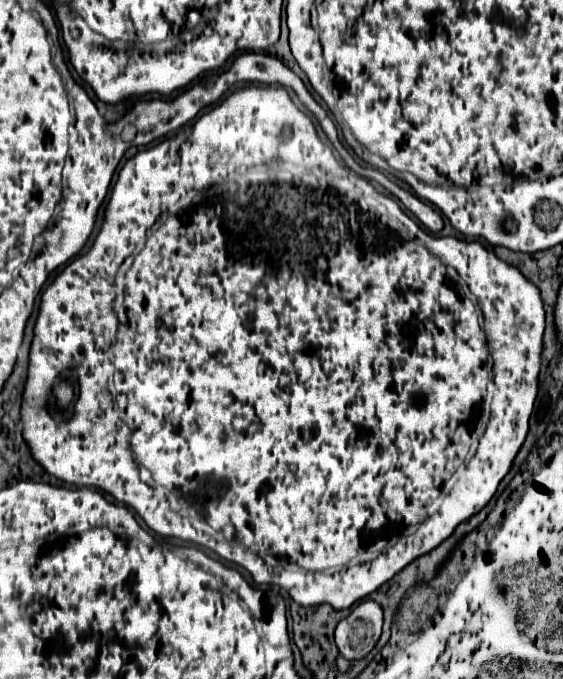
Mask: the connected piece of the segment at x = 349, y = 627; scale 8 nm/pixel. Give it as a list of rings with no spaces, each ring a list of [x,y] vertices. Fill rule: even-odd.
[[[361,601],[349,617],[339,621],[335,643],[345,659],[363,659],[377,643],[383,625],[383,609],[375,601]]]

